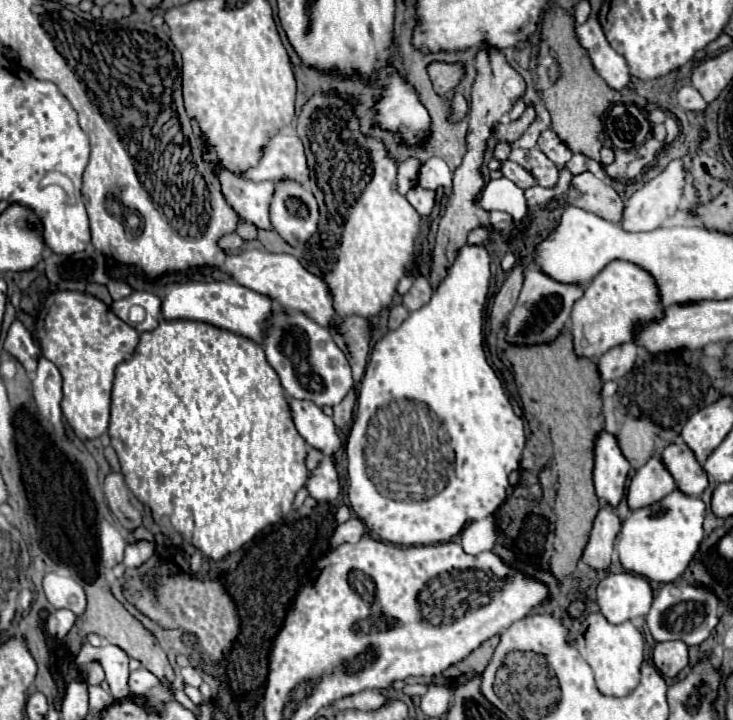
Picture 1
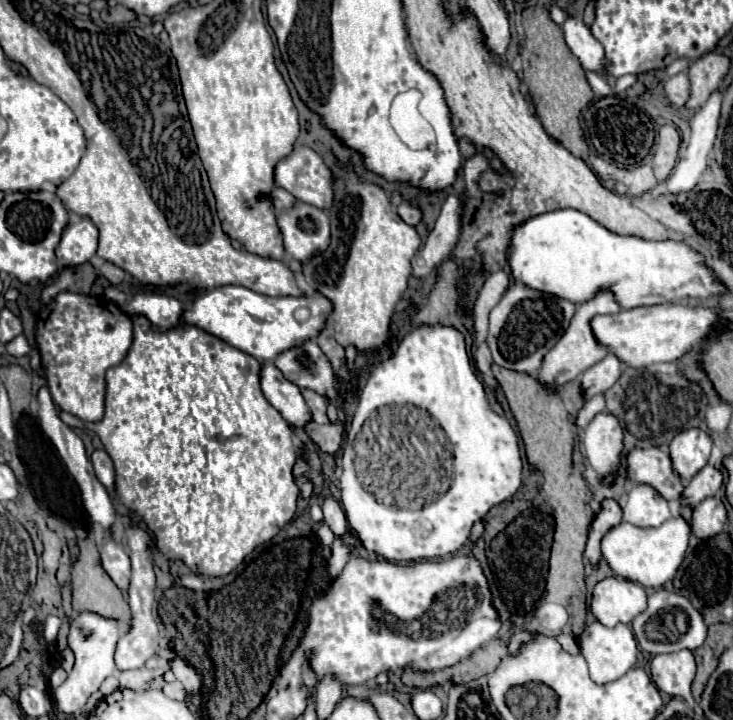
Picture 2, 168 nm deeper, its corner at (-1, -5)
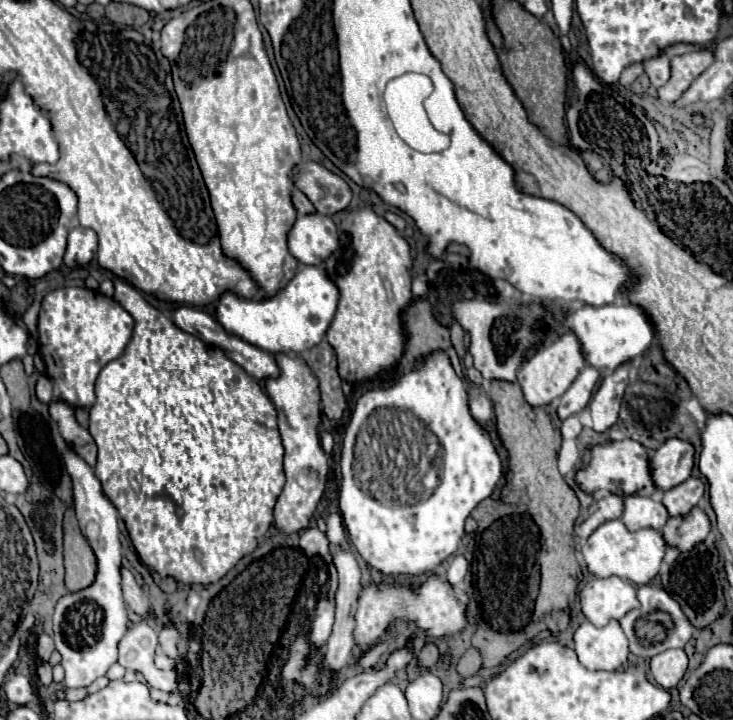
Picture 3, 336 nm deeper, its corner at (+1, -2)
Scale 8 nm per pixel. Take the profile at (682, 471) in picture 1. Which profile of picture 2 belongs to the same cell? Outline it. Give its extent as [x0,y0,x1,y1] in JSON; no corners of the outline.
[627,447,685,501]

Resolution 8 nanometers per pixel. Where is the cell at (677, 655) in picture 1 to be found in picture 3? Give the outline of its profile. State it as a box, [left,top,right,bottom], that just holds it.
[651,650,687,688]

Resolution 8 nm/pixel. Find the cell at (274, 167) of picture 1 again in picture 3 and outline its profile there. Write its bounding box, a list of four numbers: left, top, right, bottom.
[291,162,351,216]

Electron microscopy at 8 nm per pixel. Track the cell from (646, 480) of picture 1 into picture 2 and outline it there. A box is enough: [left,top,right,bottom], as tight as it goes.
[623,483,671,527]

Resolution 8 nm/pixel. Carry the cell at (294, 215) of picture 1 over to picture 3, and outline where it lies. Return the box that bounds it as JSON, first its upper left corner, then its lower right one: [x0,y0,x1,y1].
[289,214,337,266]

